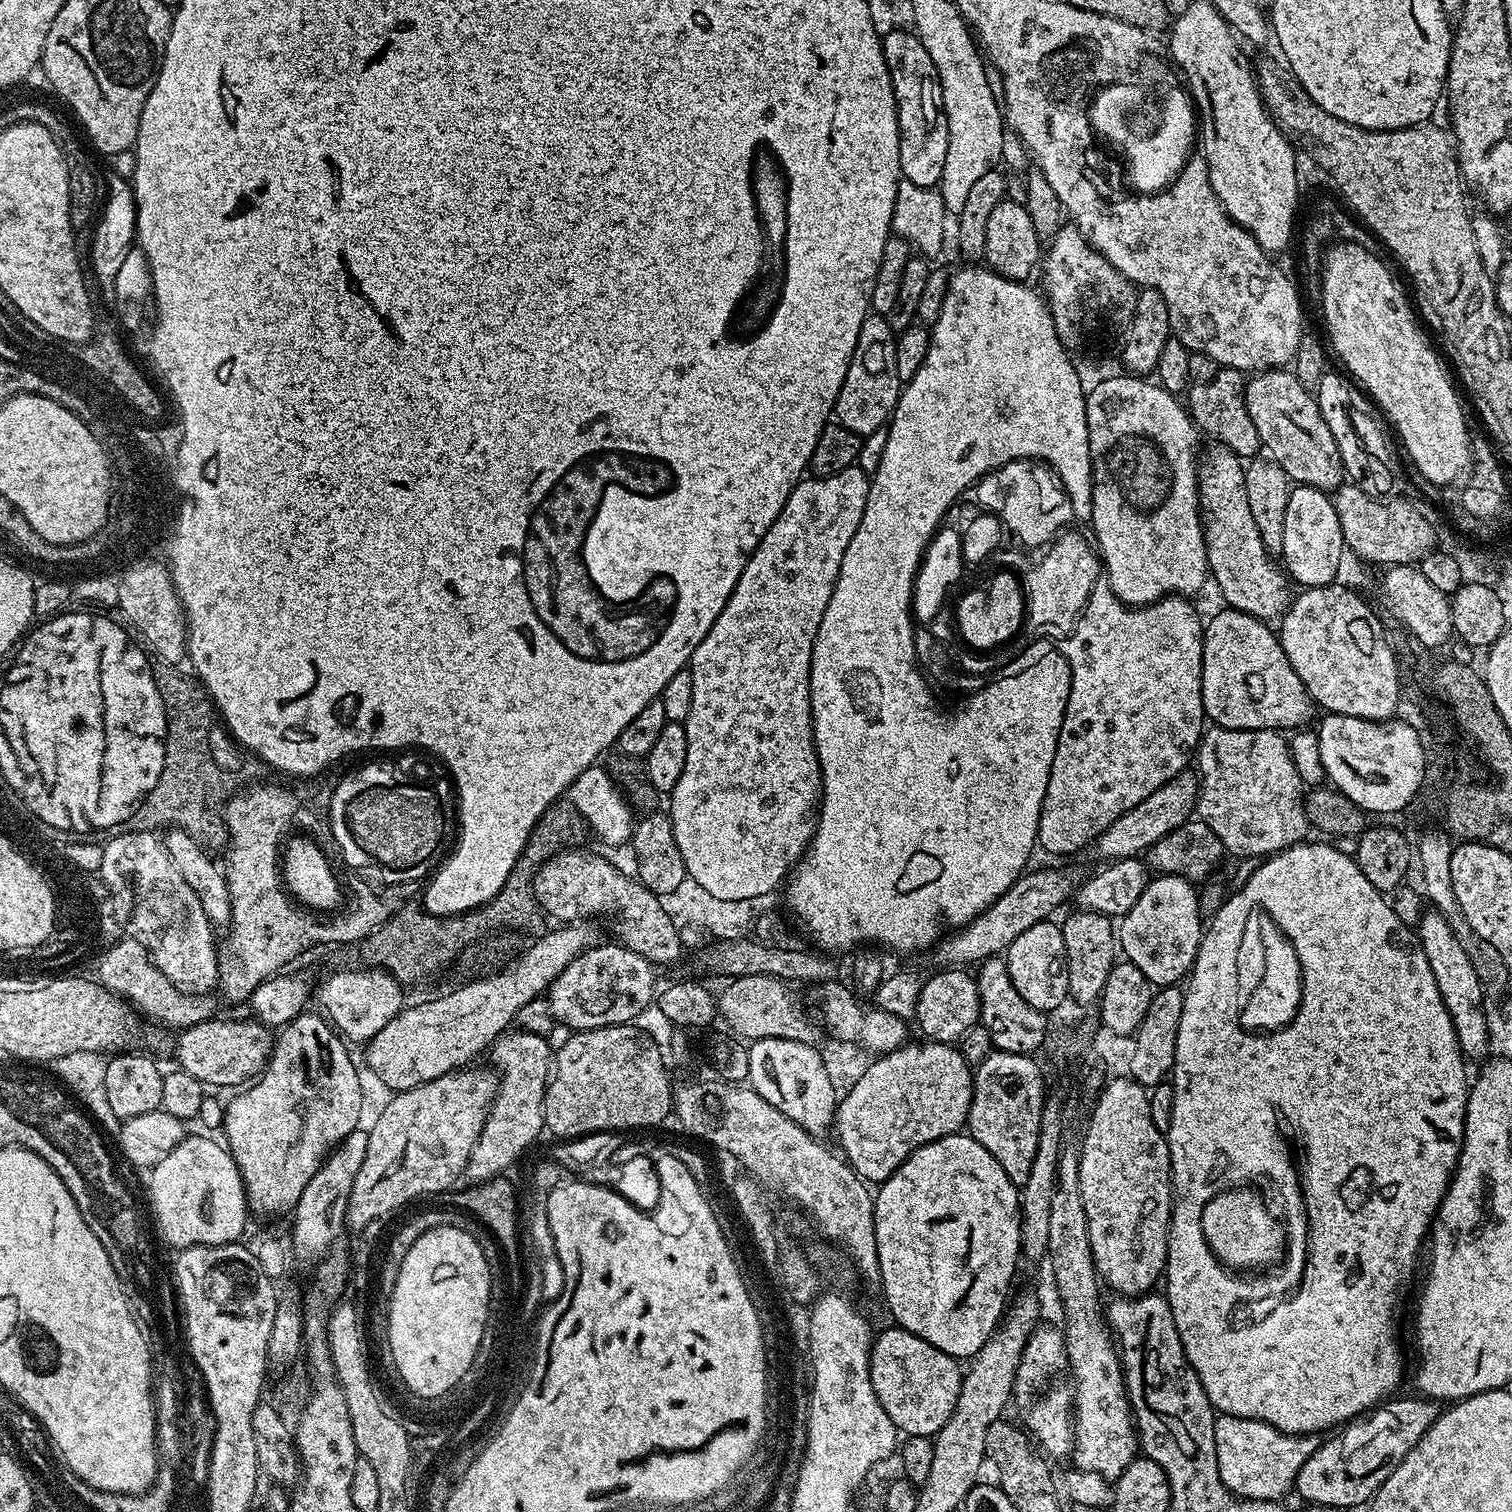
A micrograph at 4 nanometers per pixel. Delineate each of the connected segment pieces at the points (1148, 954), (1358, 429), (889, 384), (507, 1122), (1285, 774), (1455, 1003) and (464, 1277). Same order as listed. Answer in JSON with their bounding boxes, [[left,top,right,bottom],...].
[[1118,875,1202,986],[1314,370,1404,497],[834,314,902,438],[462,1030,554,1181],[1195,726,1310,858],[1418,910,1489,1057],[388,1228,492,1399]]

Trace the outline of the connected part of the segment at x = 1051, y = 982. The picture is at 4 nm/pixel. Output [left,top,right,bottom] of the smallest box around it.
[1006,919,1069,1014]

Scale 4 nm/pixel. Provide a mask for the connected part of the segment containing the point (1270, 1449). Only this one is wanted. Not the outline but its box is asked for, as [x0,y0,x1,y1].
[1214,1413,1323,1502]

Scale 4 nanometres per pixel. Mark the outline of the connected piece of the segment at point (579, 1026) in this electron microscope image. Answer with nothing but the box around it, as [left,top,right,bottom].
[546,942,656,1031]

